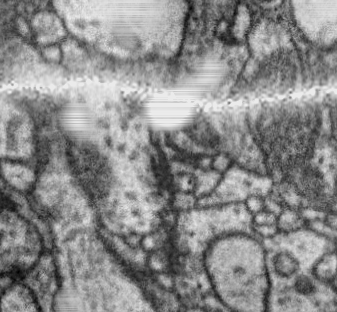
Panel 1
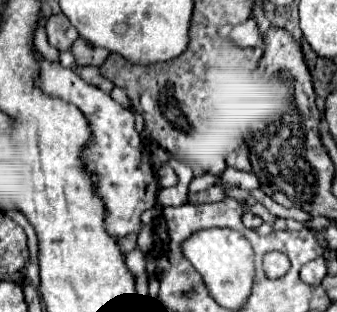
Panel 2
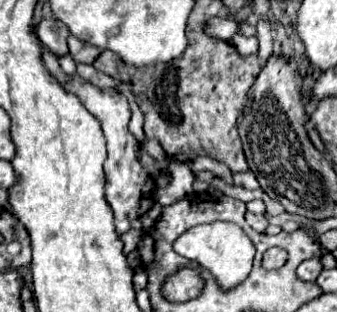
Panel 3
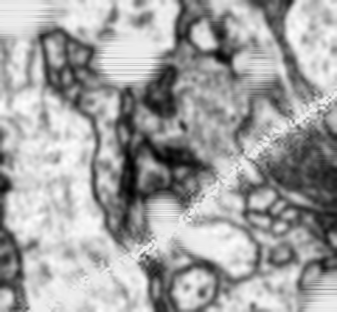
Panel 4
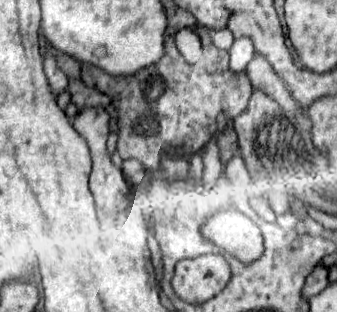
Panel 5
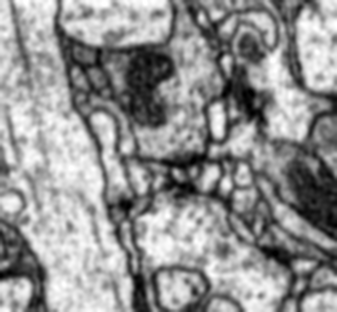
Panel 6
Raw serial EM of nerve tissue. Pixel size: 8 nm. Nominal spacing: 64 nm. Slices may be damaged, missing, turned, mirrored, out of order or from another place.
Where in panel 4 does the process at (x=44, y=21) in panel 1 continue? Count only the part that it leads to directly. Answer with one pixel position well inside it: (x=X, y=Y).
(x=56, y=45)

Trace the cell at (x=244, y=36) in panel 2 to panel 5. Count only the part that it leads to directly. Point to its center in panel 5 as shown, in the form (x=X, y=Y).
(x=241, y=53)

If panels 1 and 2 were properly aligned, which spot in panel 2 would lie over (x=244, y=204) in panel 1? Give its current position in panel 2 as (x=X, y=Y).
(x=234, y=204)

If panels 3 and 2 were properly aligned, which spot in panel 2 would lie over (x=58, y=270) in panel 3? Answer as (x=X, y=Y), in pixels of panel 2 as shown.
(x=62, y=274)

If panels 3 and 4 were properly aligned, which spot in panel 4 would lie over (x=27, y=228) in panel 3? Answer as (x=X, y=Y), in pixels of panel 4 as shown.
(x=19, y=238)

